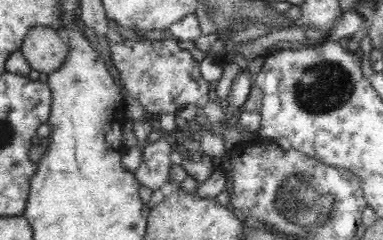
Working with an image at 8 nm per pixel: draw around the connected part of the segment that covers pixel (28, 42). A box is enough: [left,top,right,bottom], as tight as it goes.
[21,25,67,73]

